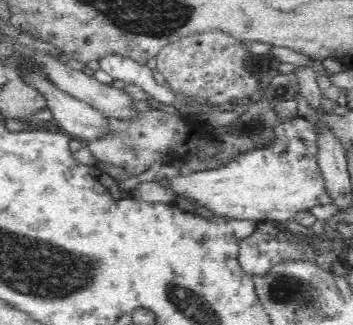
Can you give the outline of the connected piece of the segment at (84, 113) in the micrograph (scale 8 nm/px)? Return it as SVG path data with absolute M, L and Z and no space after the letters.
M30 72L22 77L30 86L43 92L54 122L64 133L81 141L106 134L106 116L98 109L54 88L46 77L42 77L42 72Z

